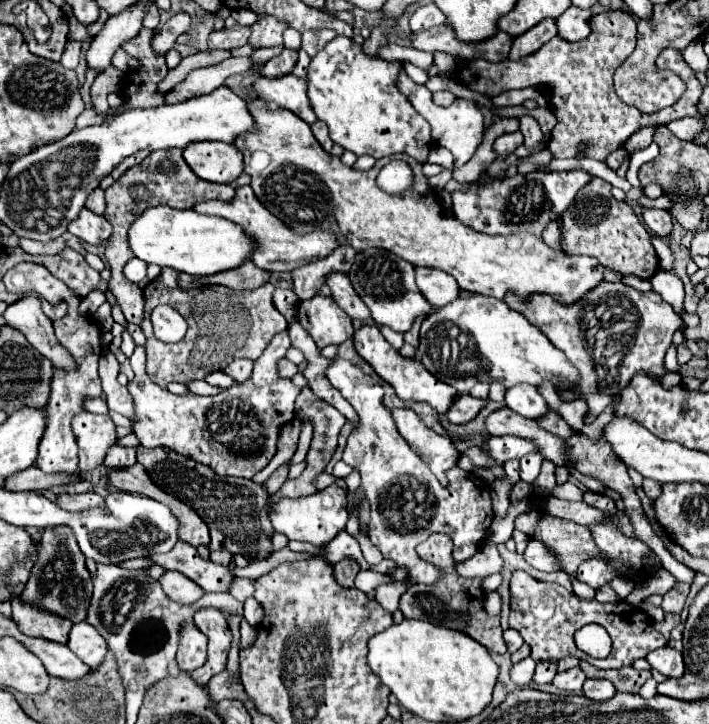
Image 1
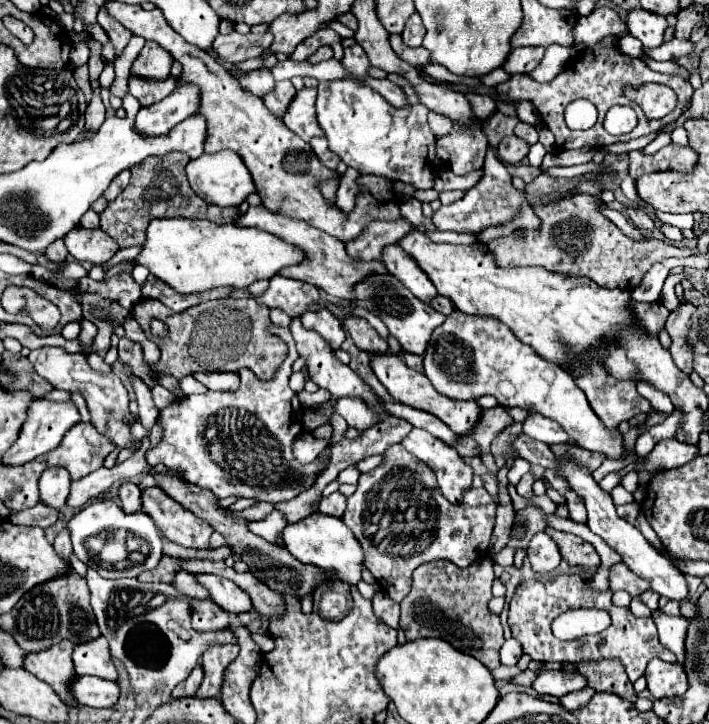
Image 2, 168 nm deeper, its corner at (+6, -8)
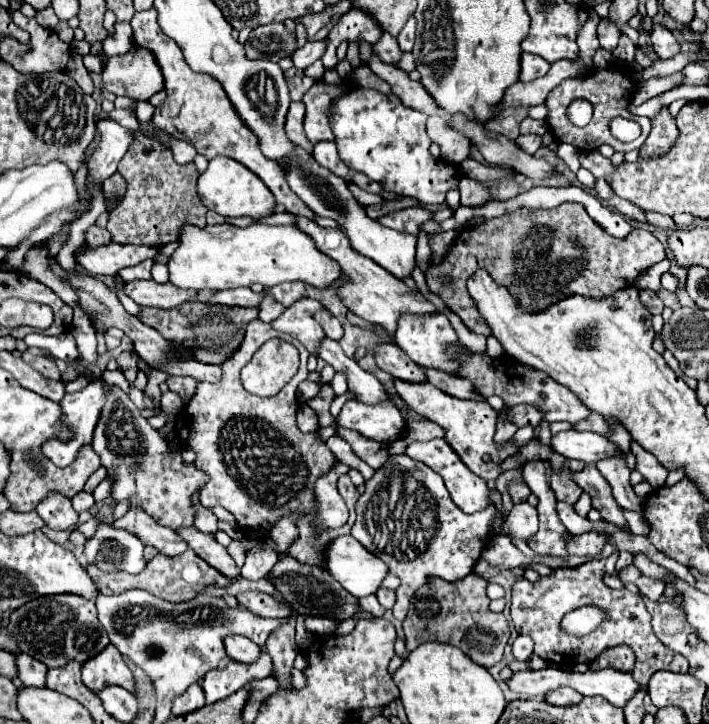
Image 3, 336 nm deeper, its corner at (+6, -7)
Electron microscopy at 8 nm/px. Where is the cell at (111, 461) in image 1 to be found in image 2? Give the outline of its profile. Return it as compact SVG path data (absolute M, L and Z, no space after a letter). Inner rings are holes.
M124 481L120 487L118 487L118 499L122 503L122 509L126 513L134 513L134 511L140 511L140 489L136 483L132 481Z

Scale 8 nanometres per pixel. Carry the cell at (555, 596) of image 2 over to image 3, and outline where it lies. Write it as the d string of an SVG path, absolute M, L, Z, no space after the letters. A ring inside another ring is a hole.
M612 554L610 558L588 560L586 564L576 566L576 568L556 570L556 574L544 576L536 584L528 582L526 578L516 580L516 584L512 586L510 612L512 612L512 620L514 620L518 634L526 634L534 640L534 652L540 658L554 662L554 664L570 664L570 666L580 664L580 662L590 664L606 648L612 648L616 644L628 644L636 654L634 680L642 686L646 686L650 676L656 674L658 670L686 674L688 662L678 652L666 648L652 632L650 614L648 614L642 598L634 592L628 592L626 588L612 590L602 582L604 572L614 572L616 558L618 558L618 554ZM580 606L598 606L606 612L606 618L594 632L590 632L586 636L570 636L570 634L562 632L560 622L562 622L564 614L568 614L570 610L576 610Z

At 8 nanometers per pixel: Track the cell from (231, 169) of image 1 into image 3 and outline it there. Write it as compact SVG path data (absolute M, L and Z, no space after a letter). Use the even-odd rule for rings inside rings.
M216 156L214 160L210 160L208 170L204 174L200 174L198 196L202 198L204 206L218 212L220 216L230 216L230 218L248 216L248 218L260 220L260 218L272 216L274 206L276 206L272 192L248 168L244 168L242 164L238 164L232 158L224 158L224 156Z

